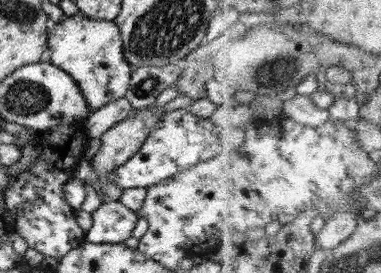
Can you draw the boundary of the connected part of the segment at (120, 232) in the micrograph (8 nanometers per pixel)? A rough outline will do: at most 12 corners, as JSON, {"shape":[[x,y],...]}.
{"shape":[[104,200],[91,212],[84,240],[122,243],[131,236],[135,211]]}

